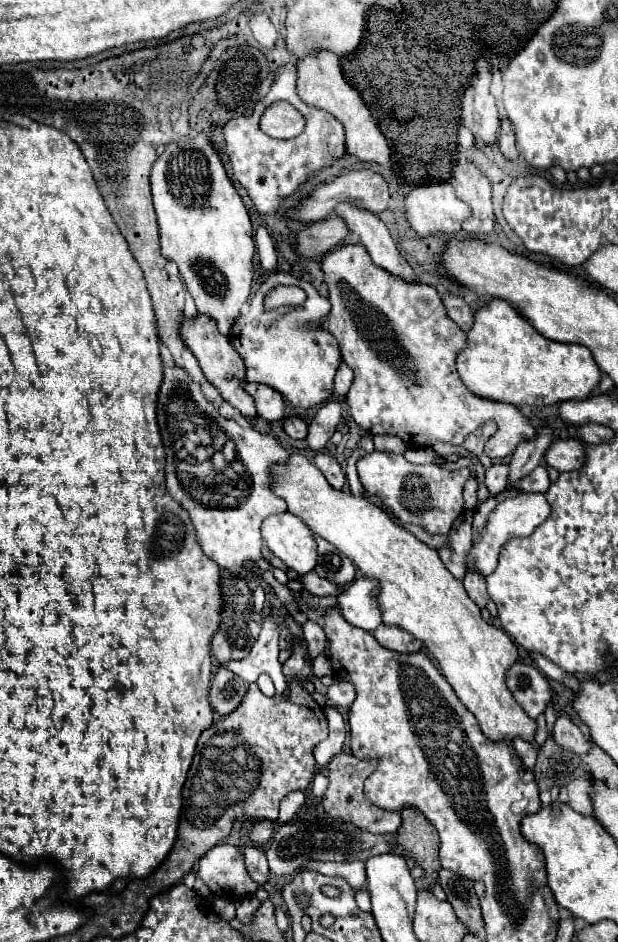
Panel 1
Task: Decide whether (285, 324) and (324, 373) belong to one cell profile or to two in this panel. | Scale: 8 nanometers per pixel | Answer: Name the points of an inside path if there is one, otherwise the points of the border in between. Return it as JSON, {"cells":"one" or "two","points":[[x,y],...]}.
{"cells":"one","points":[[305,344]]}

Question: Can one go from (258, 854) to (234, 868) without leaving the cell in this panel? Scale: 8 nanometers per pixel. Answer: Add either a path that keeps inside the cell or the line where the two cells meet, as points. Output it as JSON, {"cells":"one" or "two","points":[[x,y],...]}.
{"cells":"two","points":[[241,850],[241,852],[244,854],[246,871],[248,871],[250,879],[252,879],[254,883],[257,883],[259,887]]}

